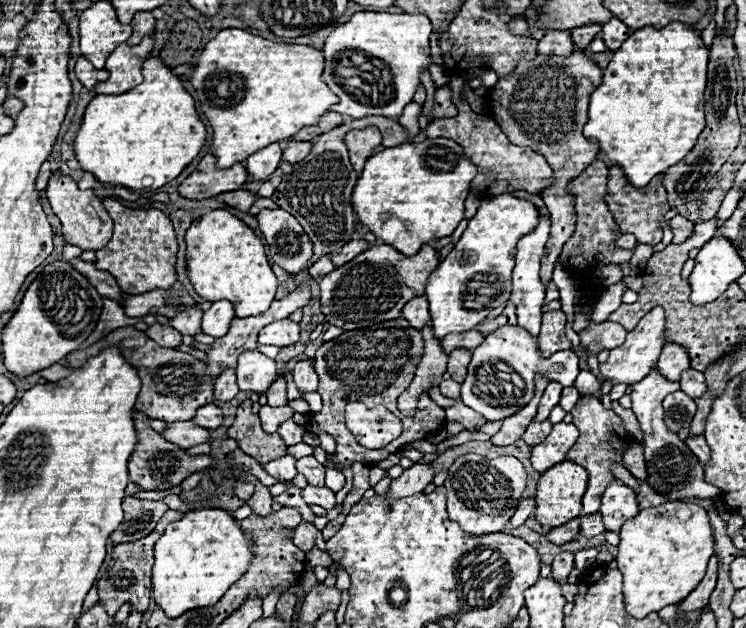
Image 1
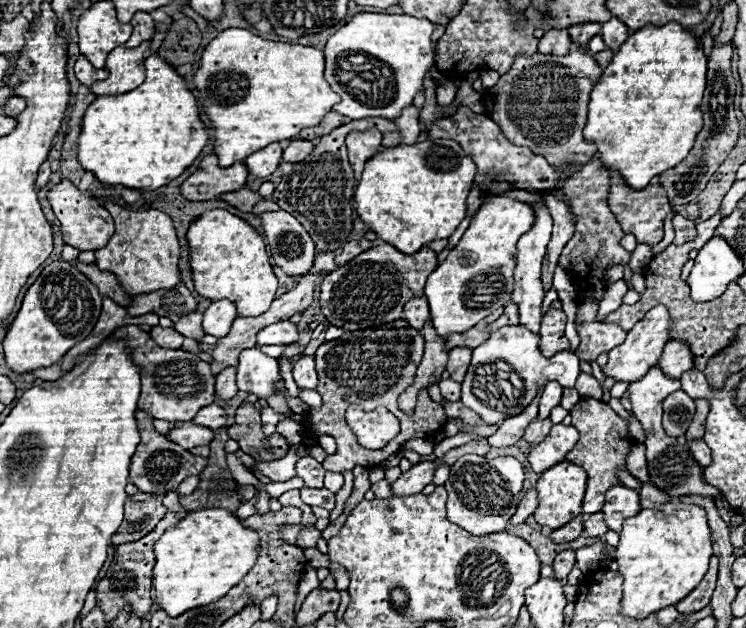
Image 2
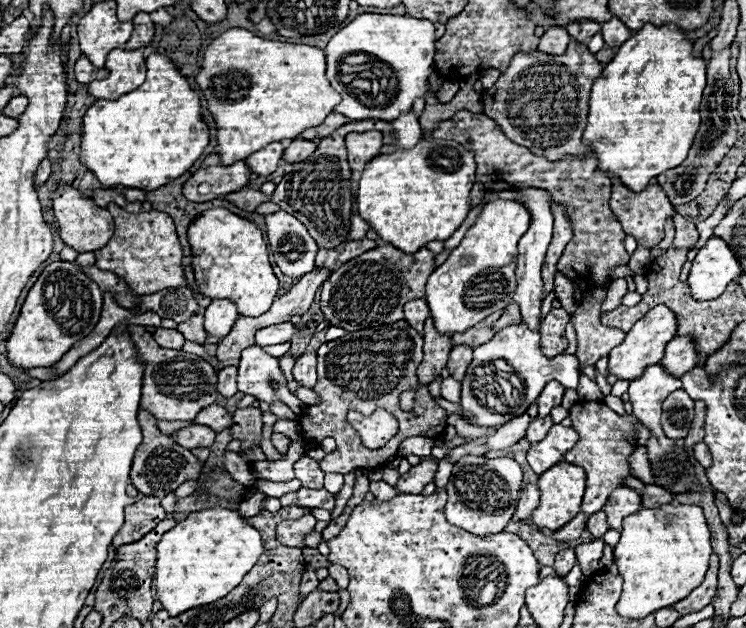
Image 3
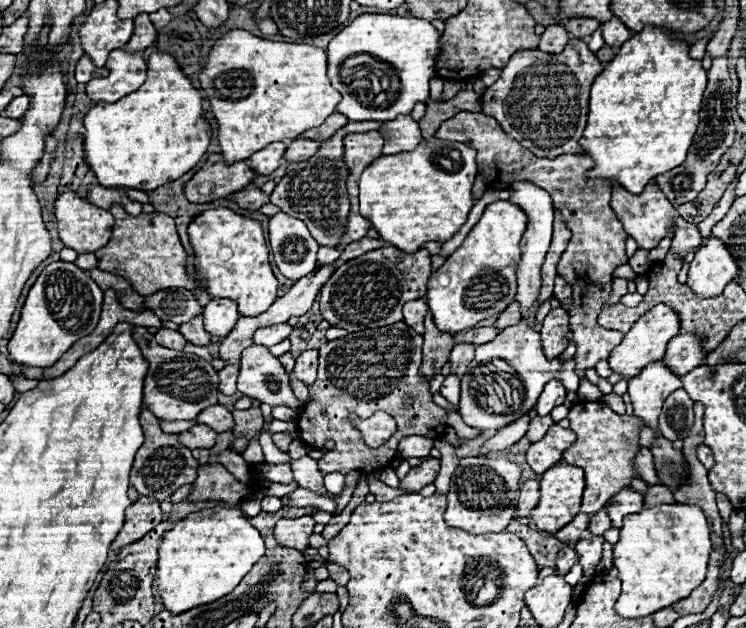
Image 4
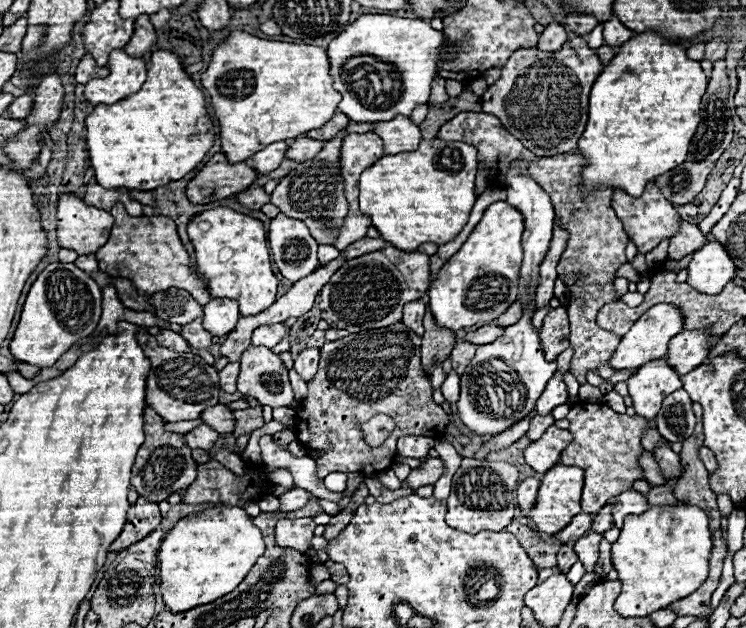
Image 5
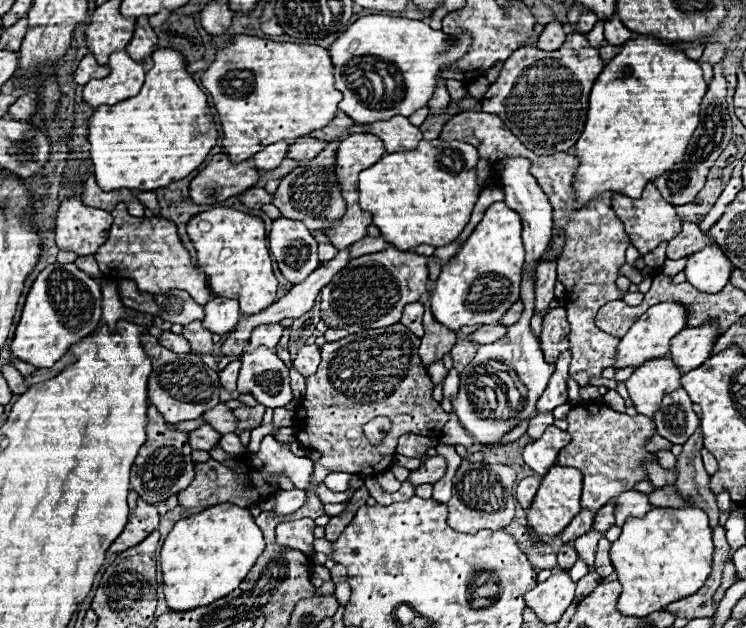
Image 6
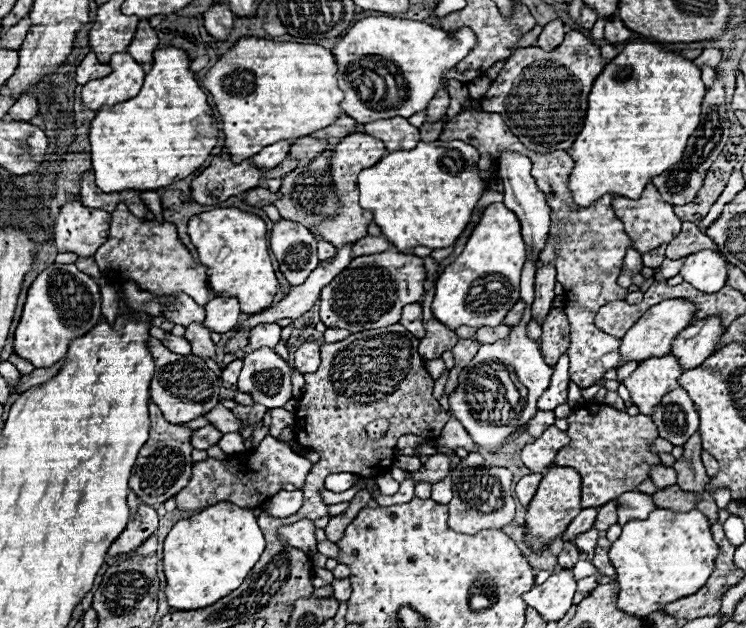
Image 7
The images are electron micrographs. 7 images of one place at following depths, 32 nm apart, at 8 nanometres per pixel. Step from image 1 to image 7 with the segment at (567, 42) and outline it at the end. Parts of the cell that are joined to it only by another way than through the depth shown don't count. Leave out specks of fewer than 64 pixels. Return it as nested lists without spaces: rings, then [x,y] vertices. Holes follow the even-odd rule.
[[[550,20],[546,26],[544,26],[544,30],[542,30],[542,34],[540,34],[540,38],[538,38],[538,48],[542,48],[542,50],[554,50],[554,48],[558,48],[560,46],[560,42],[564,40],[564,22],[562,20]]]

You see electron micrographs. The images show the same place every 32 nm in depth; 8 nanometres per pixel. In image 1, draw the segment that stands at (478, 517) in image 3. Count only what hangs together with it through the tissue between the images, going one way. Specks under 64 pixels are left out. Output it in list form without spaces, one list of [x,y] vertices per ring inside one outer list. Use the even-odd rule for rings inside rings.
[[[478,454],[460,456],[448,470],[444,488],[448,492],[448,518],[458,522],[464,532],[474,536],[502,532],[516,512],[526,484],[526,472],[514,456],[498,456],[488,460]]]

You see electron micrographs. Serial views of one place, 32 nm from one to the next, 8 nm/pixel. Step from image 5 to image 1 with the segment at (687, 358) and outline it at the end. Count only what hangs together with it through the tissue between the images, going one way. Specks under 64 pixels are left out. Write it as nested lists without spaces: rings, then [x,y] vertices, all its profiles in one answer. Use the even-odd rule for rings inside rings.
[[[666,344],[656,366],[664,378],[678,380],[684,370],[690,370],[690,354],[680,344]]]

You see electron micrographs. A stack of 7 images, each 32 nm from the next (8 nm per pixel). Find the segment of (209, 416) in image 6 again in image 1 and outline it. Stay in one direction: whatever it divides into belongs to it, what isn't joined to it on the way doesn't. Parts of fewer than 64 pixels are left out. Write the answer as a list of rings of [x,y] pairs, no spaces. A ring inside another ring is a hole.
[[[210,404],[210,406],[202,406],[202,410],[198,410],[198,414],[192,418],[192,422],[196,426],[206,426],[208,430],[214,430],[214,428],[222,426],[224,414],[216,404]]]

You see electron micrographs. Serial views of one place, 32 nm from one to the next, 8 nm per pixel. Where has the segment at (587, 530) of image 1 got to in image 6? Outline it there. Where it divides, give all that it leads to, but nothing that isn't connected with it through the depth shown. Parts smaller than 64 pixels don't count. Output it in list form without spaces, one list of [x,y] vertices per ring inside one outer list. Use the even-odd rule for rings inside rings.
[[[606,504],[606,506],[602,506],[602,510],[596,512],[594,530],[606,532],[610,526],[614,526],[614,522],[616,522],[616,518],[614,518],[614,504]]]

